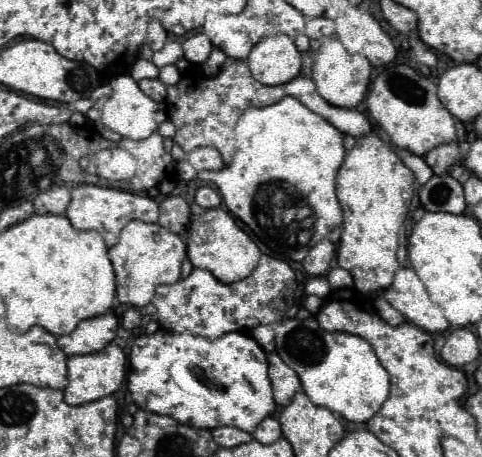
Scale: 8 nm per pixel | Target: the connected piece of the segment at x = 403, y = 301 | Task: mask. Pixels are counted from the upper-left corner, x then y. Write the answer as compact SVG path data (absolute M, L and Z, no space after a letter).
M401 266L387 290L379 292L397 312L427 332L447 332L449 322L439 306L431 302L423 282L409 268Z

